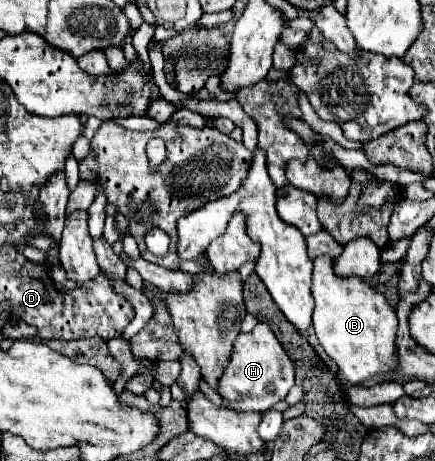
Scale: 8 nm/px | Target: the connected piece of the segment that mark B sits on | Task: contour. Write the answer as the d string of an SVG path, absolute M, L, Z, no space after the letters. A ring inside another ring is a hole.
M316 258L314 262L314 276L312 276L312 296L314 296L314 316L312 316L312 326L318 336L320 346L326 350L326 354L338 364L340 374L354 386L364 382L370 376L386 376L390 378L396 374L396 328L398 328L398 318L396 310L388 304L386 296L366 284L360 278L340 278L332 272L332 260L328 258Z

